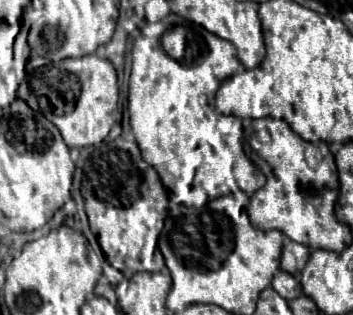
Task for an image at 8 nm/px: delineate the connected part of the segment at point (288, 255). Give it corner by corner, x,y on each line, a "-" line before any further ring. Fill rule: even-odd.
286,240
282,246
282,258
280,258
280,268
292,276
298,276
310,256
310,250
302,244
294,244
292,240

